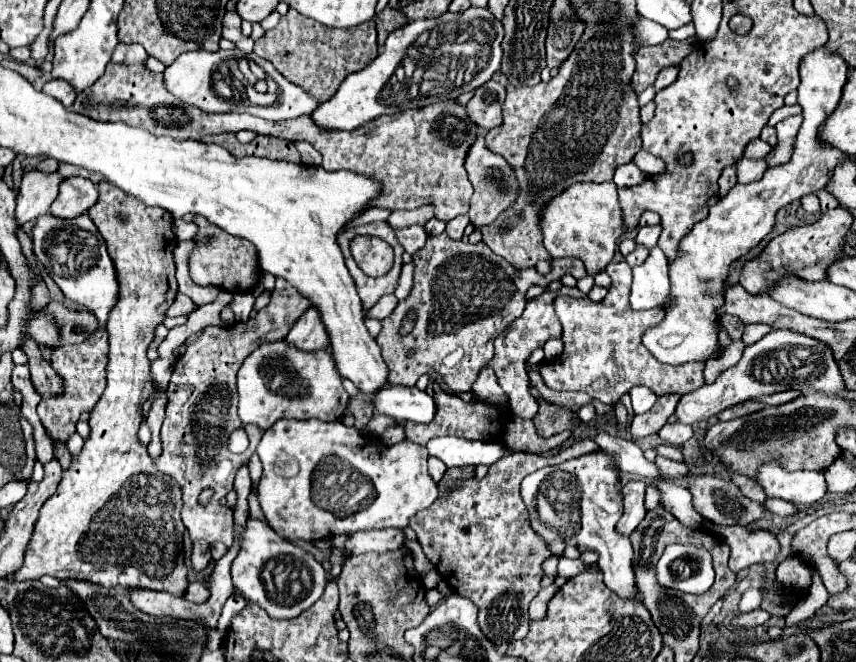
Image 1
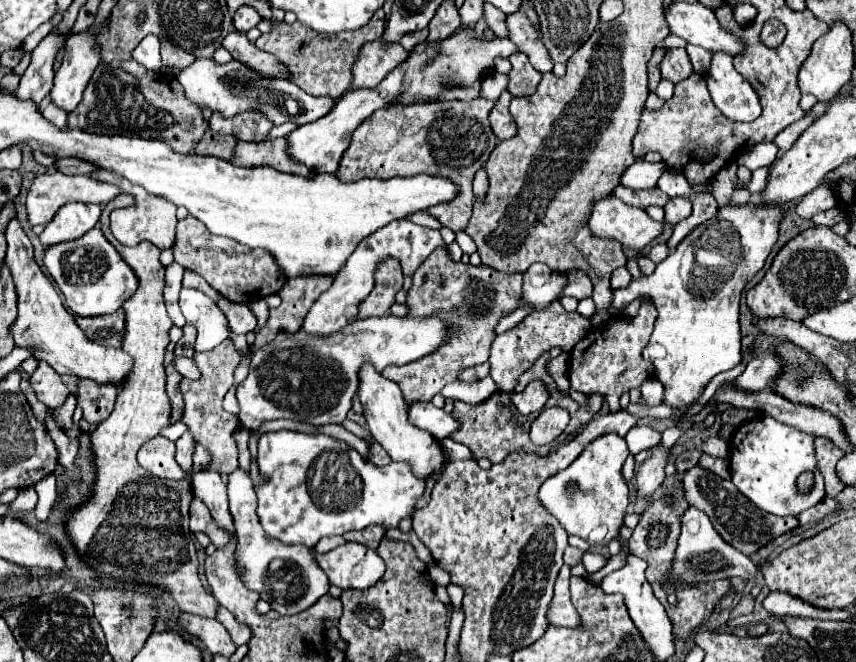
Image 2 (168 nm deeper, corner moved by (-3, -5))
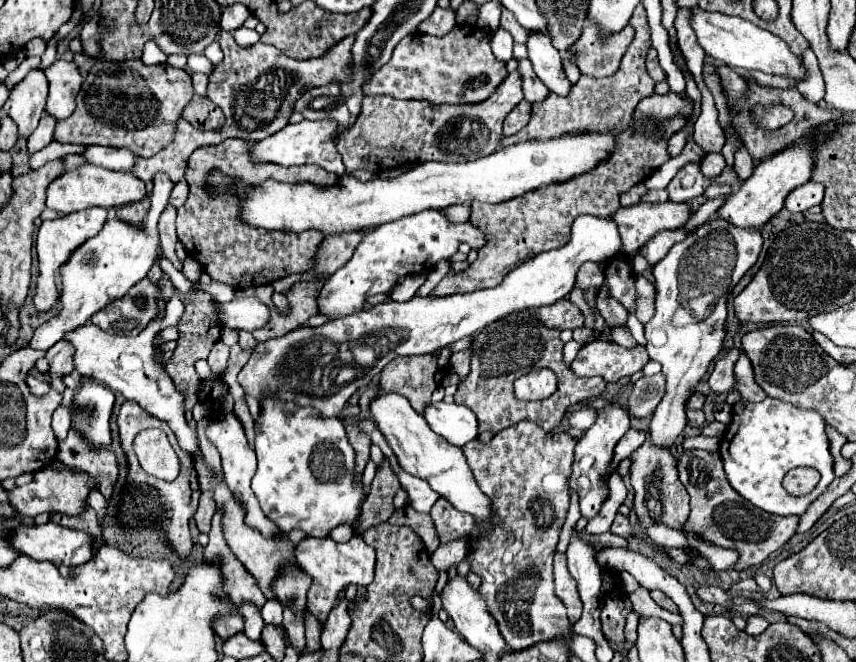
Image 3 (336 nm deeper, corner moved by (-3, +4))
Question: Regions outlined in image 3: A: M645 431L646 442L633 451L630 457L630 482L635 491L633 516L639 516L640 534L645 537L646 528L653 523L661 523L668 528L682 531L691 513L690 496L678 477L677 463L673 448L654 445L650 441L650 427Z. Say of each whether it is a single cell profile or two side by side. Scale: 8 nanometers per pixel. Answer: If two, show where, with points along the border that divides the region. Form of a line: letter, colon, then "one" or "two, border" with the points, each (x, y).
A: one

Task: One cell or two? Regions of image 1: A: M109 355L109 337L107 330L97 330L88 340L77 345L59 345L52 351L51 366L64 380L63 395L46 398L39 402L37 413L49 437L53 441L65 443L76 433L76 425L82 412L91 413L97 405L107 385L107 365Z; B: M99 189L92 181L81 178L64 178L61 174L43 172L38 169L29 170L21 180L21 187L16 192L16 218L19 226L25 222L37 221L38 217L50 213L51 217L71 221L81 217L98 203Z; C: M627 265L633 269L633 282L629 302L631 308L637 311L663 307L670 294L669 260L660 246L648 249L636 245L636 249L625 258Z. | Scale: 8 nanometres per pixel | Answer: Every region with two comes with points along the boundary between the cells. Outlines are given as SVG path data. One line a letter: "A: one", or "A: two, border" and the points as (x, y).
A: one
B: two, border (67, 179), (59, 186), (57, 196), (49, 206), (49, 212)
C: two, border (650, 249), (647, 258), (632, 268)

